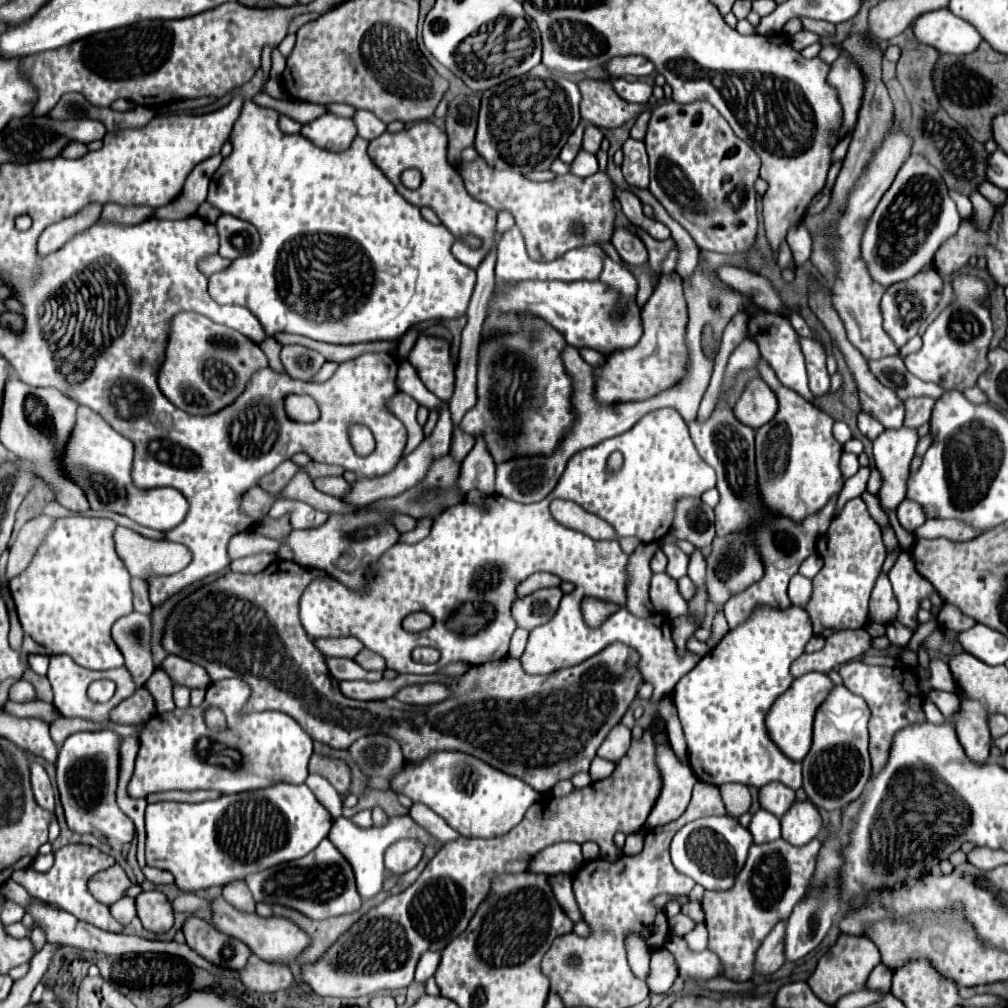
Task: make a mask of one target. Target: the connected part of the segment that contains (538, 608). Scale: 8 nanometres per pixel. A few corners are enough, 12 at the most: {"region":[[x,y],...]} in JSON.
{"region":[[537,589],[515,599],[517,627],[531,631],[551,621],[563,593]]}

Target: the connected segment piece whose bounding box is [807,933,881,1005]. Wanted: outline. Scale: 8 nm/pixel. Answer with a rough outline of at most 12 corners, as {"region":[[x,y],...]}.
{"region":[[845,933],[819,959],[811,991],[829,1005],[861,991],[881,963],[867,937]]}

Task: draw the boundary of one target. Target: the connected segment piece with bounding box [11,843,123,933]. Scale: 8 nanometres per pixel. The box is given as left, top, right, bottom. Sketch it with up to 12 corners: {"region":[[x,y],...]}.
{"region":[[65,845],[47,873],[11,879],[29,895],[103,931],[121,933],[87,881],[115,859],[97,847]]}

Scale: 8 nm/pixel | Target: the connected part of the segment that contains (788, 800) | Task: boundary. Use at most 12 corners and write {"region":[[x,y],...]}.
{"region":[[771,783],[759,789],[761,807],[783,817],[795,801],[787,785]]}

